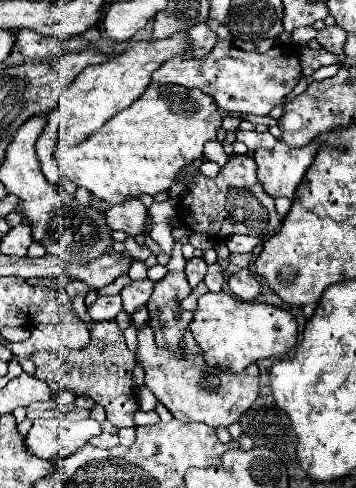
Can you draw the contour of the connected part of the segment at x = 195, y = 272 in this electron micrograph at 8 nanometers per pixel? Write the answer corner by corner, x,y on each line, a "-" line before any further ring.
192,258
192,260
188,260
184,272
186,272
188,284
190,284
192,288
196,288
196,284
206,276
206,268
208,268
208,266
206,266
206,262
204,262
202,258

